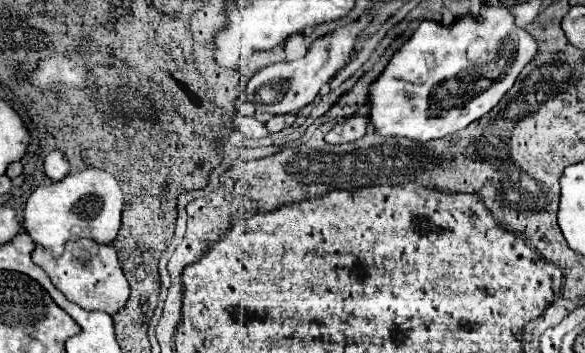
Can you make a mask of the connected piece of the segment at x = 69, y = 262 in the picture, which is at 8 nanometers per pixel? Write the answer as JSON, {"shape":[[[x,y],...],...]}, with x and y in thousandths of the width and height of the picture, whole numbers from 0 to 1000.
{"shape":[[[154,674],[120,680],[120,691],[113,691],[106,725],[89,725],[89,714],[82,703],[62,697],[55,714],[55,737],[72,765],[79,765],[85,793],[116,850],[123,850],[126,861],[133,861],[147,878],[174,878],[174,884],[195,890],[198,878],[205,878],[215,861],[215,850],[222,839],[219,793],[209,776],[198,708],[188,691],[178,697]]]}

